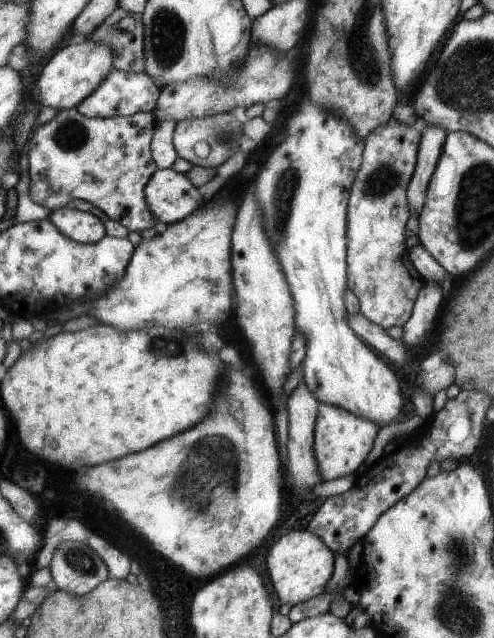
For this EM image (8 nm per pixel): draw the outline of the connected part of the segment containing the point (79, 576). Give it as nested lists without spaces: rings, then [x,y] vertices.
[[[63,540],[51,556],[49,572],[63,592],[81,596],[107,578],[105,563],[84,541]]]

